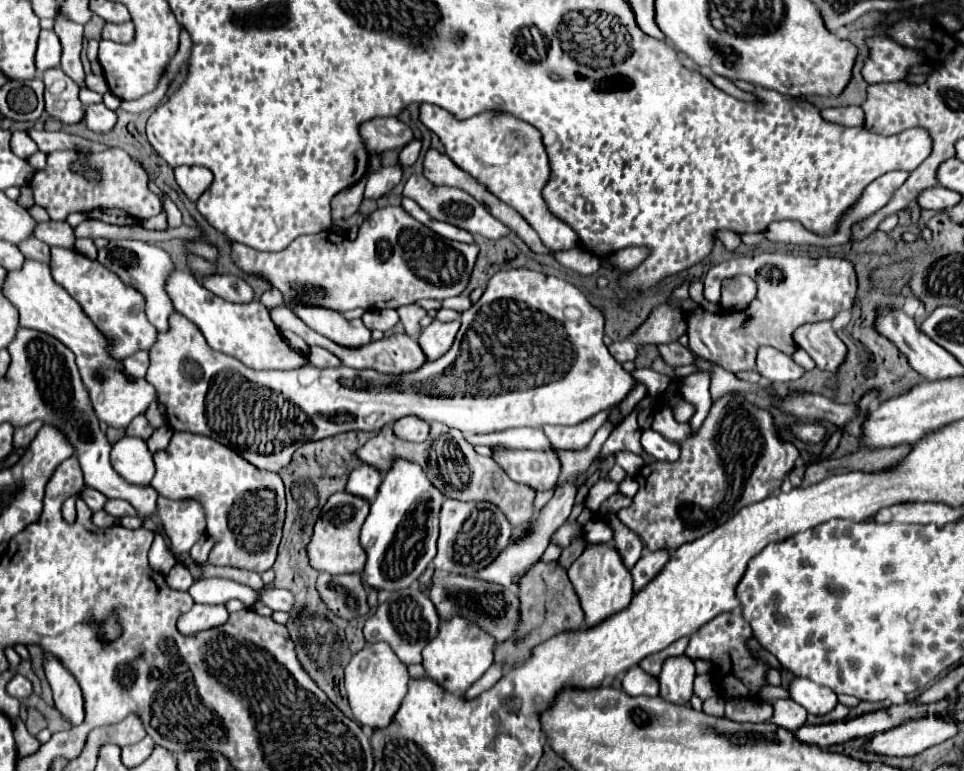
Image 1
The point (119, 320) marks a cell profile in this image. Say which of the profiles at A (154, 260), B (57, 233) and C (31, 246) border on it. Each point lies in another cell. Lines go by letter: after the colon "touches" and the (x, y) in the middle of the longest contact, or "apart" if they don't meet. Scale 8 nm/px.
A: touches (134, 289)
B: touches (62, 247)
C: touches (50, 255)

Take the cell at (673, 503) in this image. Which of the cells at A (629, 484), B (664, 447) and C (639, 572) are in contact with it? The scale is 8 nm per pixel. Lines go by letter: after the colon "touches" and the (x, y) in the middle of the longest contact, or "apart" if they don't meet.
A: touches (638, 486)
B: touches (668, 441)
C: touches (658, 548)

